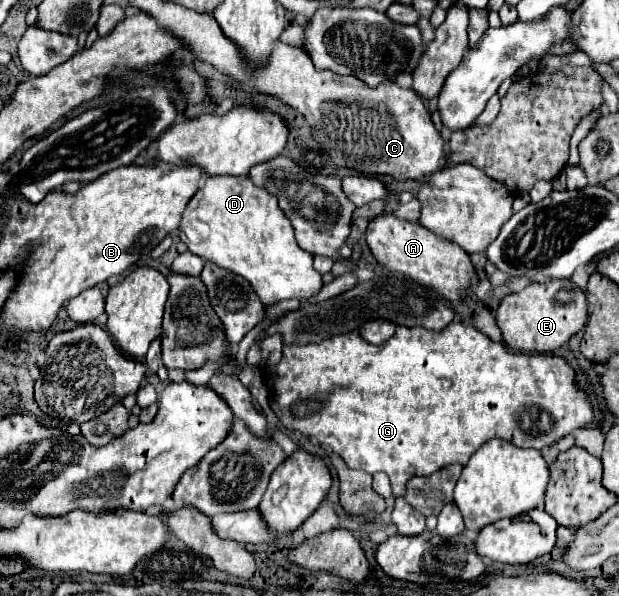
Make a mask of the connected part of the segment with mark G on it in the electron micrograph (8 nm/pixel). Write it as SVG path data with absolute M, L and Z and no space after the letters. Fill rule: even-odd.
M450 322L442 332L432 332L422 326L398 326L394 336L384 342L382 346L374 346L364 342L364 338L356 332L348 334L338 334L332 338L326 338L316 344L284 344L282 346L282 360L274 366L272 370L272 392L270 392L270 408L278 416L284 428L288 430L298 430L300 434L306 434L310 438L316 438L322 446L330 448L334 454L338 454L348 468L358 468L368 474L376 472L386 472L392 484L394 496L404 496L406 484L412 476L430 476L432 472L440 470L442 466L448 464L466 464L468 458L478 450L484 442L492 440L494 436L500 440L508 440L510 444L518 448L534 448L534 450L544 450L550 446L550 442L574 432L576 428L584 428L588 422L592 422L594 412L590 408L590 402L586 400L586 394L574 384L574 370L566 364L564 358L558 356L542 356L542 354L518 354L508 350L504 344L492 342L486 334L480 330L466 326L462 322Z

